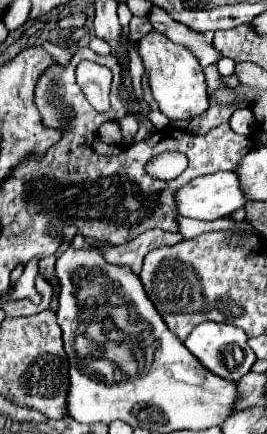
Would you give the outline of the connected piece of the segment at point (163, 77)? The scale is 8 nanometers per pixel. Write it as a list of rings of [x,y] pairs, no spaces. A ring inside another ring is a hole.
[[[152,31],[144,39],[138,41],[138,51],[144,61],[144,67],[150,75],[150,89],[152,97],[158,105],[158,109],[170,119],[170,121],[184,121],[200,117],[208,111],[208,93],[206,93],[206,81],[202,73],[202,65],[184,49],[182,45],[174,45],[164,35]]]

